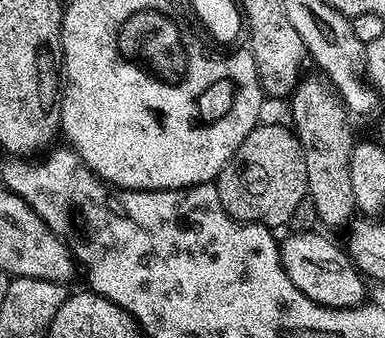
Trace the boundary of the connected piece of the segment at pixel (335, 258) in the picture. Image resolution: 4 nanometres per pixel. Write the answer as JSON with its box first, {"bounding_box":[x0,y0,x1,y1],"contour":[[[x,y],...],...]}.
{"bounding_box":[280,231,366,309],"contour":[[[293,231],[286,241],[280,242],[283,271],[289,276],[291,283],[295,283],[295,287],[299,287],[299,291],[307,295],[307,299],[332,309],[354,309],[366,300],[366,282],[348,252],[341,245],[339,247],[335,242],[328,241],[324,232],[319,232],[321,231]]]}

